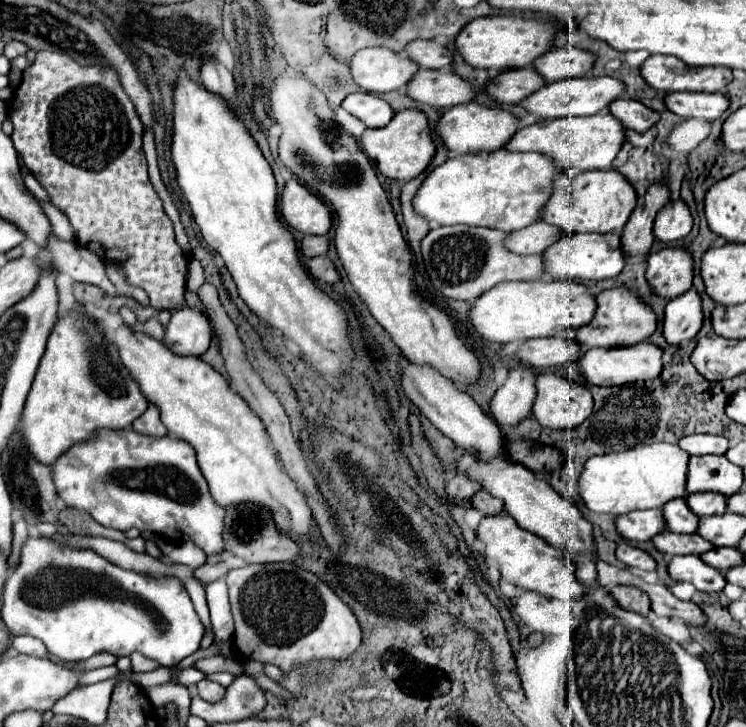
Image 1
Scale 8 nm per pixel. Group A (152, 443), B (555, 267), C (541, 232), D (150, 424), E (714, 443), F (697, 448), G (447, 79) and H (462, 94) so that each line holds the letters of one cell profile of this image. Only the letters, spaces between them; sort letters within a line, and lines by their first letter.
A
B
C
D
E F
G H

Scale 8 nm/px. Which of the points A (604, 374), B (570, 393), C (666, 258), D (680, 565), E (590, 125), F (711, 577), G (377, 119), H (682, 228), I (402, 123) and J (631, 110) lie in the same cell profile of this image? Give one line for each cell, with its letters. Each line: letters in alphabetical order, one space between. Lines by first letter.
A
B
C
D F
E
G
H
I
J

